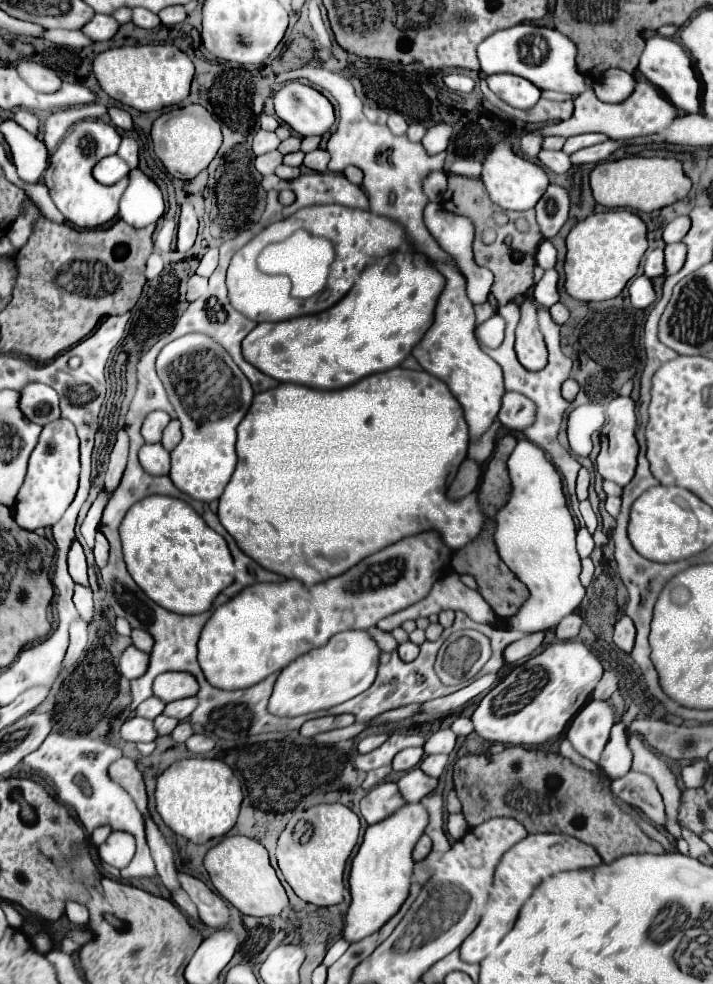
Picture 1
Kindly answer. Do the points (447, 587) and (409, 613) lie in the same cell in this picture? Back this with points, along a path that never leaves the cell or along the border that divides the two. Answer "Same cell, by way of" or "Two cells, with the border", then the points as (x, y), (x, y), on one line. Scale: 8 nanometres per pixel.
Same cell, by way of (431, 598)

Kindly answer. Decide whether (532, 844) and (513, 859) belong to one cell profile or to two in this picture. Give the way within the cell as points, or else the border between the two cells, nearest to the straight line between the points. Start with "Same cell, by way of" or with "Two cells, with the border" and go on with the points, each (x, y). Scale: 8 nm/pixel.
Same cell, by way of (520, 861)

